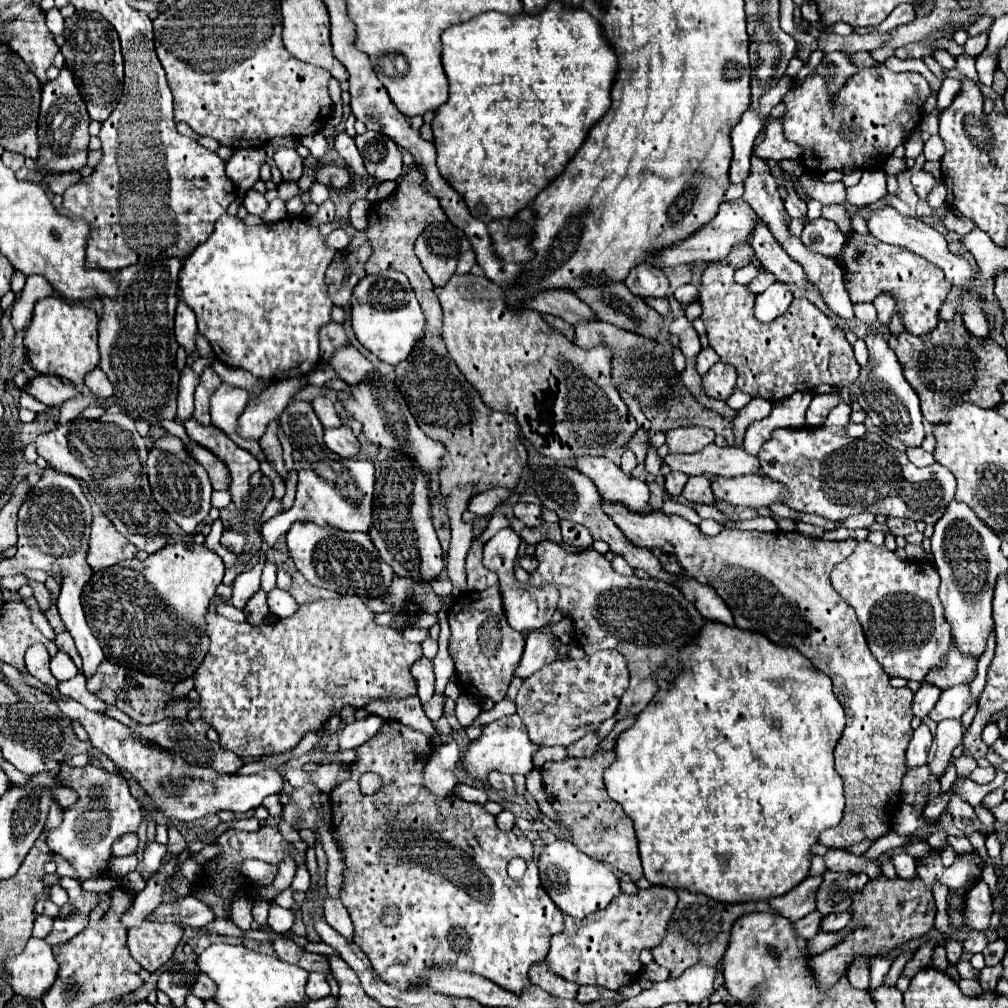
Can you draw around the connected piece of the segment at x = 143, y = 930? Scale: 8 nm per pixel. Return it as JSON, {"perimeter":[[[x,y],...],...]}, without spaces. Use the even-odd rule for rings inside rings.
{"perimeter":[[[143,921],[143,925],[129,929],[127,947],[133,959],[149,973],[155,973],[161,965],[165,965],[177,943],[183,937],[183,929],[175,923],[153,923]]]}

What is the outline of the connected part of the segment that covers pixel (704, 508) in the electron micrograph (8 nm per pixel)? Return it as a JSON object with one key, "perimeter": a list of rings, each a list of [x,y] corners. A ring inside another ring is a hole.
{"perimeter":[[[695,505],[695,511],[697,511],[703,519],[715,519],[721,527],[727,527],[725,515],[723,515],[721,511],[717,511],[713,505],[711,505],[711,507],[709,507],[709,505]]]}

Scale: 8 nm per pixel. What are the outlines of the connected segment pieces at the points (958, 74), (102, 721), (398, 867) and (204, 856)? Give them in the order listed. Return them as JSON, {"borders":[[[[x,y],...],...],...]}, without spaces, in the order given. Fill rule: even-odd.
{"borders":[[[[961,55],[957,59],[957,65],[954,69],[943,69],[944,74],[948,78],[961,79],[961,77],[967,77],[971,79],[973,83],[977,83],[977,71],[975,71],[975,59],[969,57],[969,55]]],[[[49,695],[49,699],[55,701],[69,719],[73,721],[77,719],[89,733],[91,743],[97,749],[101,749],[107,757],[111,757],[119,769],[127,771],[131,779],[137,781],[139,787],[143,787],[143,791],[147,793],[147,797],[153,801],[153,809],[167,815],[169,819],[195,821],[219,811],[245,813],[249,809],[257,809],[267,795],[281,793],[283,777],[275,769],[267,769],[253,775],[227,775],[227,773],[217,773],[211,767],[191,765],[185,759],[181,759],[177,753],[141,743],[139,739],[135,739],[129,727],[109,717],[107,713],[93,713],[69,697],[57,699]]],[[[387,719],[375,737],[371,737],[365,745],[359,745],[355,749],[357,757],[349,765],[351,779],[337,785],[331,791],[333,829],[339,835],[339,847],[341,847],[343,863],[345,863],[345,873],[343,873],[345,883],[343,883],[343,889],[341,889],[341,903],[347,907],[347,911],[351,915],[351,921],[355,925],[353,943],[369,957],[369,961],[371,961],[375,973],[381,977],[381,981],[385,981],[391,987],[397,987],[401,991],[407,991],[411,987],[421,987],[423,979],[425,979],[425,975],[423,975],[425,969],[431,969],[431,967],[455,967],[459,971],[477,973],[477,975],[493,981],[495,985],[499,985],[499,987],[503,987],[507,991],[513,991],[515,995],[521,995],[523,987],[529,987],[529,977],[527,977],[529,967],[535,965],[535,963],[541,963],[547,957],[549,947],[551,947],[549,945],[551,937],[555,933],[563,931],[563,913],[555,907],[555,903],[549,899],[549,895],[541,887],[537,865],[531,859],[533,845],[525,835],[517,837],[513,831],[501,831],[495,825],[495,817],[489,815],[483,809],[483,805],[479,805],[479,803],[467,803],[467,801],[459,799],[457,795],[447,795],[447,797],[441,799],[441,797],[431,795],[423,787],[423,769],[425,769],[425,763],[427,763],[431,751],[433,751],[433,747],[431,747],[429,739],[423,733],[419,733],[419,731],[399,723],[399,721]],[[367,771],[375,771],[383,779],[383,787],[375,795],[363,795],[359,791],[359,777],[363,773],[367,773]],[[513,857],[523,857],[527,861],[527,871],[525,871],[523,879],[519,879],[519,881],[515,881],[515,879],[511,879],[507,875],[507,865],[509,865],[509,861]]],[[[214,843],[207,845],[204,849],[202,849],[198,857],[194,854],[190,854],[190,858],[194,859],[199,864],[204,864],[204,862],[211,860],[213,857],[219,855],[219,853],[219,846],[216,843]]]]}

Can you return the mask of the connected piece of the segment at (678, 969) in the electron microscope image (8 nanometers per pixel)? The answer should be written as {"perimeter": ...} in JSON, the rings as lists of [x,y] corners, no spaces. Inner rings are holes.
{"perimeter":[[[677,889],[679,903],[671,915],[671,923],[667,927],[665,939],[651,949],[653,959],[657,965],[669,969],[669,977],[675,979],[679,977],[685,969],[703,963],[709,967],[715,967],[721,963],[723,953],[729,943],[729,933],[731,925],[745,913],[755,913],[755,911],[771,911],[767,901],[759,903],[719,903],[715,899],[709,899],[705,895],[693,895],[689,891]]]}

